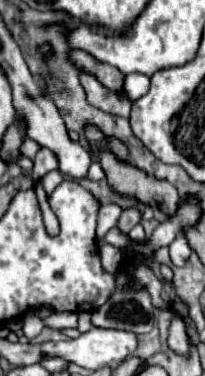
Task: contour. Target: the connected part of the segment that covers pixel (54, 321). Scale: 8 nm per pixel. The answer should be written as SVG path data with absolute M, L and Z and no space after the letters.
M52 313L50 317L44 319L44 327L50 329L66 329L66 327L76 327L76 315L74 313Z

